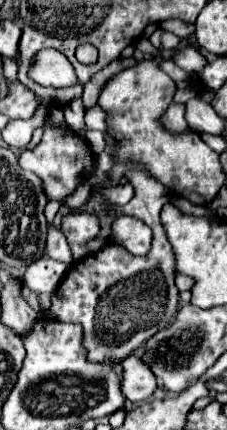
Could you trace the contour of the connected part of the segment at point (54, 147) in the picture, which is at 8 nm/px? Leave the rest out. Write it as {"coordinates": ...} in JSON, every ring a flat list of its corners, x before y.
{"coordinates":[[48,120,42,142,34,150,22,152,20,166,26,170,32,170,34,174,38,174,42,178,44,190,50,200,64,200,66,194,74,192,78,178,86,176,92,170,94,154,84,138,80,138,78,134,72,134,72,132,64,132,64,136,62,136,62,132,54,130,54,124]]}

